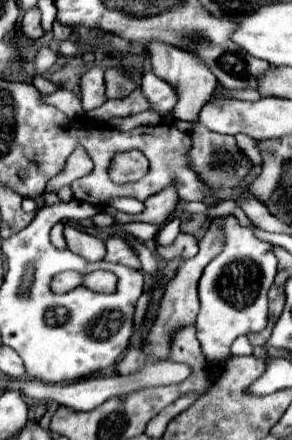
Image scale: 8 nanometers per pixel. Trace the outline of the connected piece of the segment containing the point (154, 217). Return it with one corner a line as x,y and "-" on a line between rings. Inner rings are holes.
169,186
169,188
161,190
161,192
155,194
155,196
149,196
149,198
145,200
145,210
143,210
141,214
132,216
131,214
125,214
109,207
106,207
104,211
111,214
119,224
130,222
163,224
163,222
171,216
171,212
175,210
177,200
179,200
179,198
177,198
177,192
173,192
173,186

